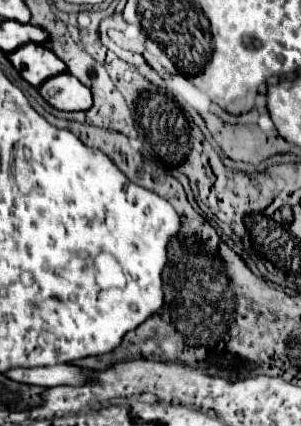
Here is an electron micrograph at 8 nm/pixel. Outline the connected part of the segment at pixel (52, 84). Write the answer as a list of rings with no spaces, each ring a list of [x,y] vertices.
[[[58,74],[40,86],[42,98],[58,110],[88,110],[92,92],[72,74]]]

